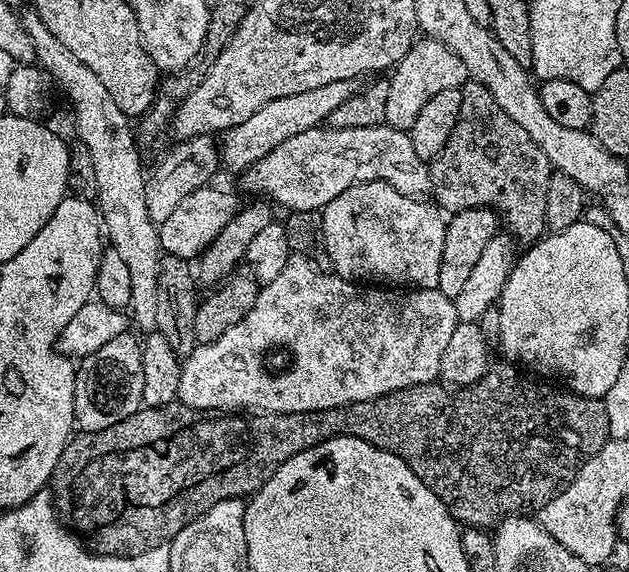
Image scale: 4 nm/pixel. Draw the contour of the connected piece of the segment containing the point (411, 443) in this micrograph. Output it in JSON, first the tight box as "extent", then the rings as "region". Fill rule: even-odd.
{"extent":[51,363,610,556],"region":[[[494,363],[489,371],[483,374],[483,378],[477,380],[476,384],[466,384],[453,391],[450,391],[441,382],[420,384],[414,388],[395,390],[391,394],[380,396],[374,400],[364,400],[363,402],[346,404],[343,408],[328,408],[314,412],[238,414],[233,410],[192,408],[180,402],[159,406],[158,408],[143,406],[138,412],[131,414],[131,418],[123,418],[123,422],[115,422],[115,426],[107,426],[107,430],[99,430],[98,432],[78,431],[70,439],[53,471],[51,481],[53,507],[56,508],[57,516],[62,525],[80,537],[84,547],[88,548],[90,552],[98,556],[138,556],[152,548],[168,545],[169,541],[175,538],[175,534],[179,534],[179,530],[183,530],[183,526],[190,524],[196,516],[201,516],[207,510],[211,510],[211,506],[215,506],[224,500],[245,498],[256,492],[267,478],[271,478],[271,474],[275,470],[279,470],[279,466],[283,466],[283,462],[287,462],[287,458],[291,458],[302,452],[303,449],[315,446],[319,442],[327,442],[336,436],[350,436],[351,438],[359,438],[379,450],[387,450],[387,454],[395,454],[395,458],[403,458],[403,462],[407,462],[407,466],[411,466],[415,478],[419,478],[419,482],[423,482],[423,486],[427,486],[427,490],[431,490],[431,494],[435,494],[435,498],[439,498],[445,503],[454,520],[470,528],[489,530],[498,521],[510,514],[533,514],[544,508],[547,502],[554,500],[573,481],[575,474],[579,474],[583,462],[587,462],[587,458],[599,454],[599,450],[605,445],[606,440],[610,439],[605,408],[595,418],[589,418],[587,406],[585,406],[585,416],[573,420],[565,414],[565,390],[557,386],[550,386],[545,382],[538,382],[536,379],[522,374],[512,363],[500,363]]]}

